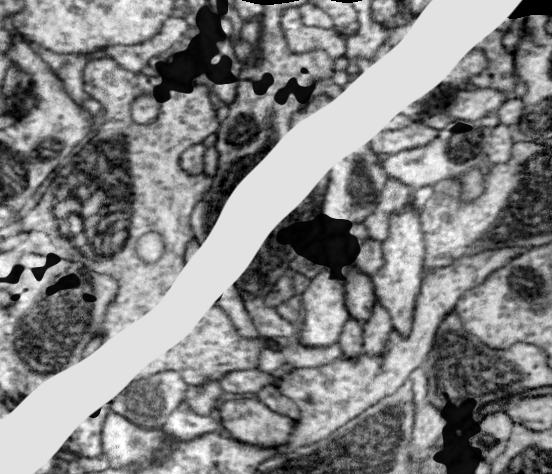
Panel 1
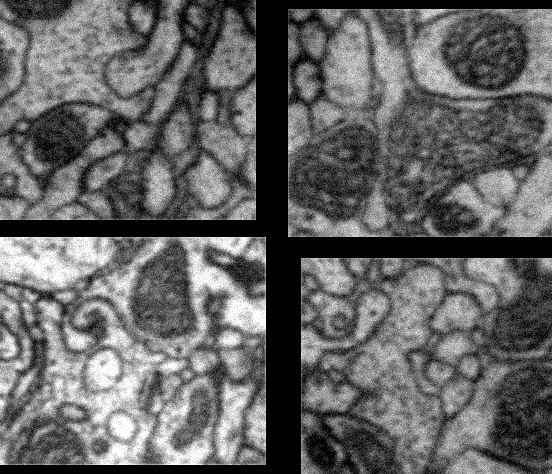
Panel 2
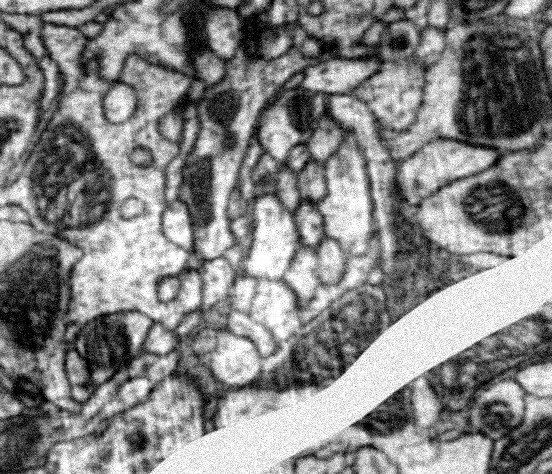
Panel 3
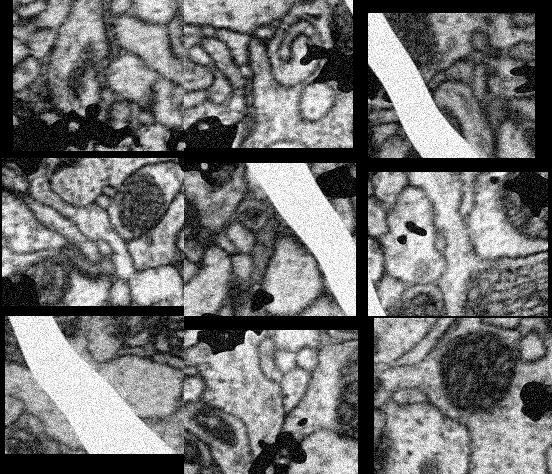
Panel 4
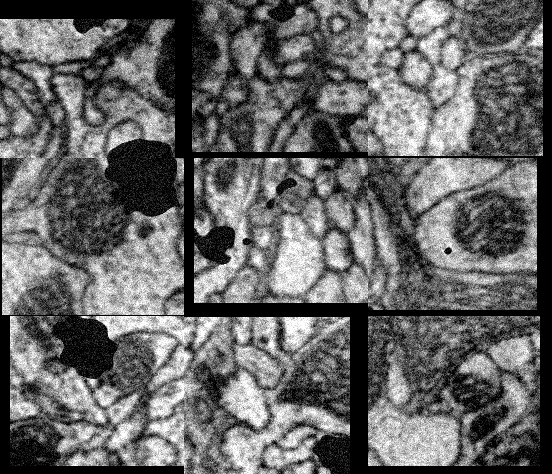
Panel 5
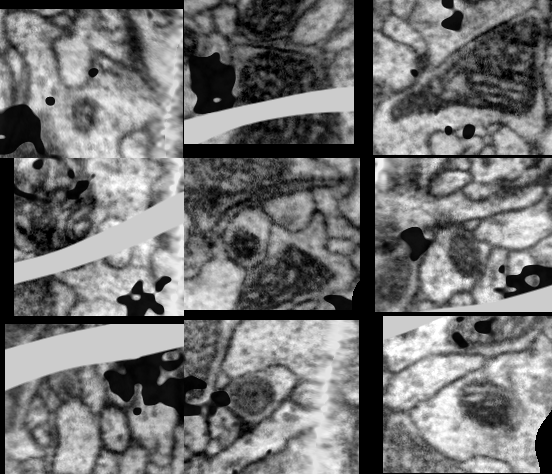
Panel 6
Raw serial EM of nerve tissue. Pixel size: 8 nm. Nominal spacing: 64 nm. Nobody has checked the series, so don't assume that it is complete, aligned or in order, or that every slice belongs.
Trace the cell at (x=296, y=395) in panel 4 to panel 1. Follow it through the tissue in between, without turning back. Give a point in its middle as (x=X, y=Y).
(x=502, y=142)

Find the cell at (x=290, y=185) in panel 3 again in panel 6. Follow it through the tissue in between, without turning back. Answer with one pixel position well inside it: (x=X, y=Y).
(x=94, y=393)

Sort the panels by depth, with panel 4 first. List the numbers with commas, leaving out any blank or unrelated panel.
4, 2, 5, 3, 6, 1

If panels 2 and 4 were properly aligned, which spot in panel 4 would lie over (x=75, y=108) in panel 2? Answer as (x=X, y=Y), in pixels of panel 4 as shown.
(x=152, y=169)

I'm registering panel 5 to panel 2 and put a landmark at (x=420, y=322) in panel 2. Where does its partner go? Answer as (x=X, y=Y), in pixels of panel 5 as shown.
(x=400, y=22)

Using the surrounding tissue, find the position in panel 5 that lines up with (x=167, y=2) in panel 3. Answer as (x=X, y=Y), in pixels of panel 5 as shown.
(x=169, y=40)

